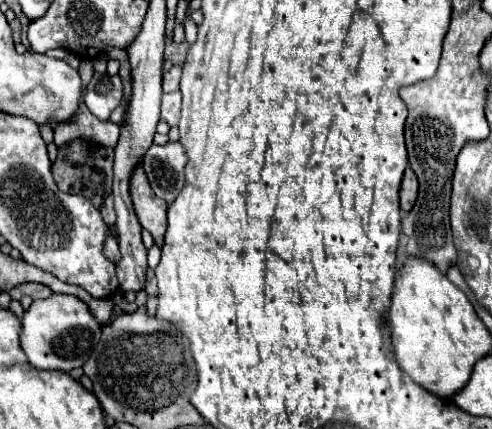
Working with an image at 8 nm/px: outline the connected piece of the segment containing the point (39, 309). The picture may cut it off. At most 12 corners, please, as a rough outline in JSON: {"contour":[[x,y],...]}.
{"contour":[[74,295],[38,299],[20,343],[36,369],[82,367],[102,325]]}

